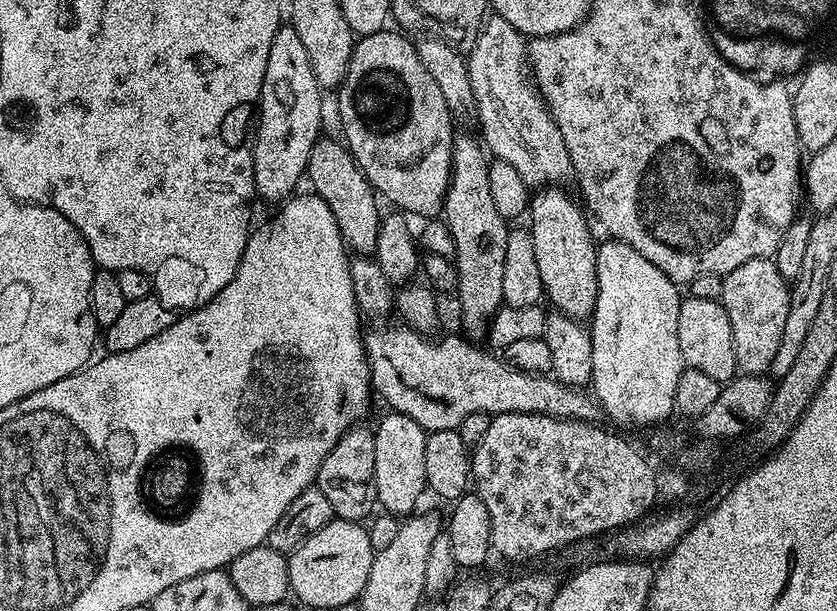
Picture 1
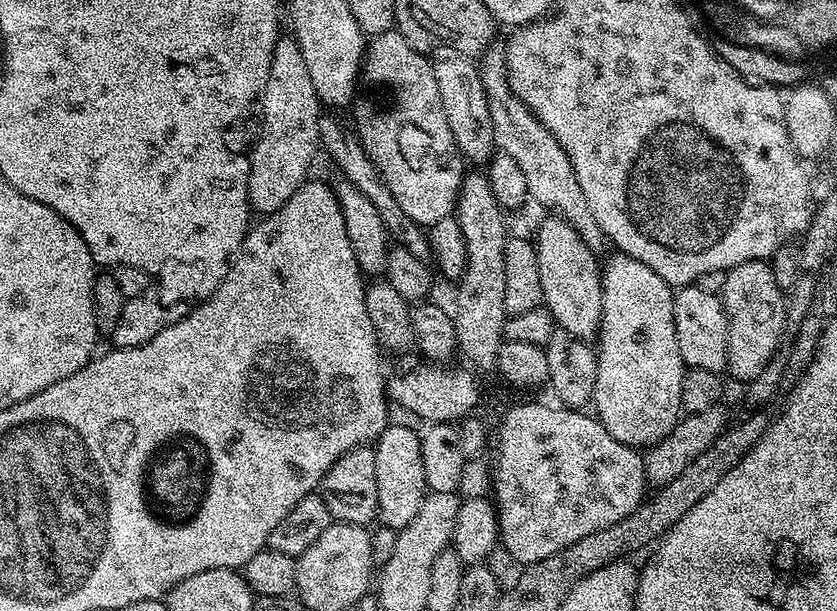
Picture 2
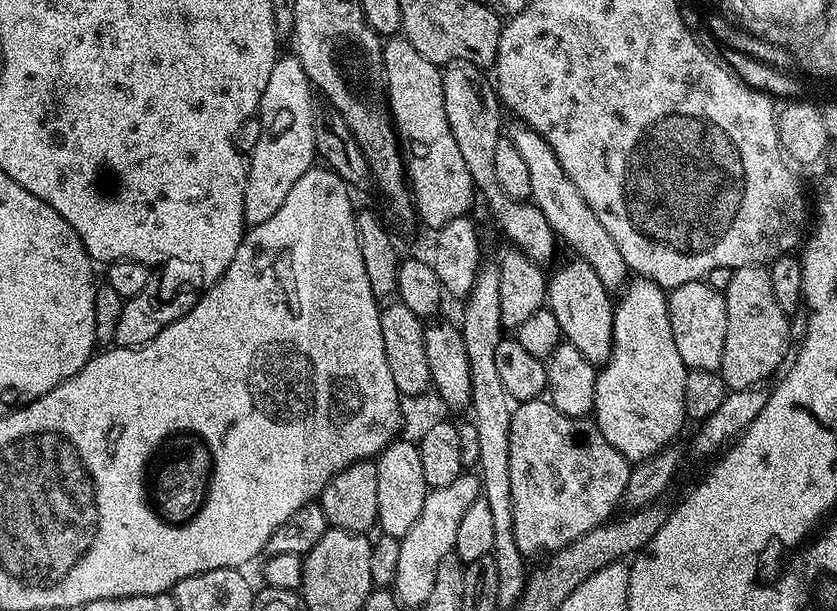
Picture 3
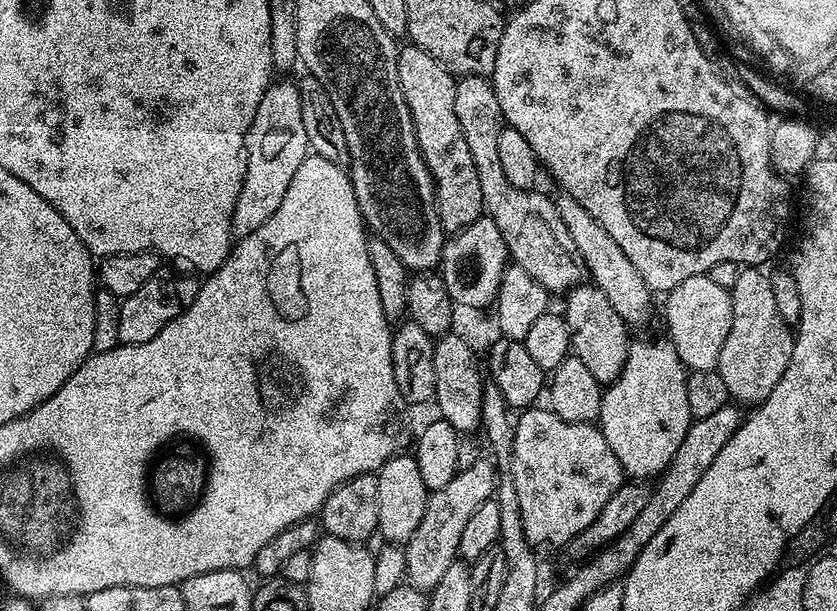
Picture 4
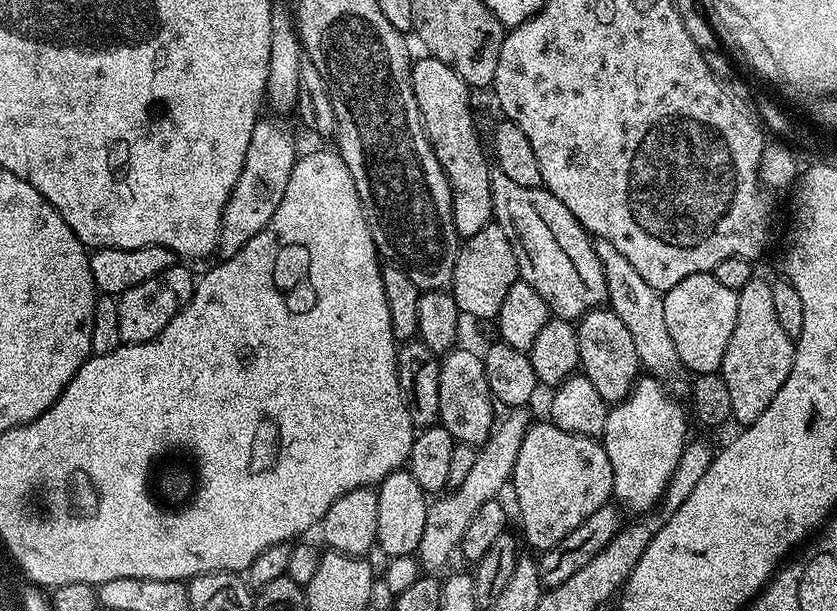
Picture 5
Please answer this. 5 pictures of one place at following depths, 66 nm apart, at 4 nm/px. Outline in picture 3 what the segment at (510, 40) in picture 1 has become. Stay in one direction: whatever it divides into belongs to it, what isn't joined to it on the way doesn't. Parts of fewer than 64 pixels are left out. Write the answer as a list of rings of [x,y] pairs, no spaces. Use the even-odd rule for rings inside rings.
[[[512,122],[509,128],[507,125],[506,138],[517,147],[518,154],[522,154],[522,158],[526,161],[526,170],[530,173],[531,203],[542,210],[542,214],[550,222],[552,231],[563,243],[565,240],[576,251],[573,253],[579,259],[590,262],[590,267],[594,269],[594,274],[598,274],[604,288],[609,290],[623,289],[630,273],[626,266],[626,258],[622,258],[622,250],[618,250],[618,246],[614,246],[614,238],[610,238],[609,232],[602,227],[602,222],[598,222],[594,210],[590,210],[590,206],[586,206],[586,198],[582,198],[582,194],[578,194],[578,186],[574,186],[574,182],[570,182],[570,178],[566,178],[566,170],[562,170],[558,158],[554,155],[554,150],[550,150],[550,144],[542,138],[542,134],[538,134],[530,125],[523,122]]]

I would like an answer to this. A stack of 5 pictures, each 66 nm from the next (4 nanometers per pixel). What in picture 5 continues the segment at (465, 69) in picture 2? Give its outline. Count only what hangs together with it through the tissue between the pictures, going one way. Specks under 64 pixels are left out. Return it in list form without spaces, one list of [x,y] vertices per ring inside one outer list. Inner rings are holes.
[[[496,170],[490,178],[490,194],[492,195],[492,215],[495,223],[500,225],[503,232],[510,233],[512,249],[516,255],[516,271],[523,283],[534,286],[538,294],[547,302],[553,317],[562,320],[579,321],[585,312],[601,307],[607,301],[608,287],[606,274],[602,270],[602,262],[596,253],[596,246],[589,233],[576,221],[574,214],[554,198],[547,188],[527,188],[518,186]]]

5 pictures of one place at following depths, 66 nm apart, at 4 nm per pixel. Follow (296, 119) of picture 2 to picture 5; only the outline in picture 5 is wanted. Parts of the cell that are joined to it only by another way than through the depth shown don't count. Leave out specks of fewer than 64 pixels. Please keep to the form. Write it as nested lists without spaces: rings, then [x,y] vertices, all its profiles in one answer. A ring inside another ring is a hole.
[[[261,118],[256,121],[254,134],[250,134],[250,146],[246,150],[246,162],[242,166],[242,174],[238,174],[238,182],[226,202],[226,210],[220,223],[220,243],[218,252],[227,258],[238,254],[258,230],[274,218],[274,210],[278,210],[278,202],[282,202],[282,194],[286,194],[286,182],[290,182],[290,170],[294,170],[298,159],[296,140],[292,132],[280,120]]]

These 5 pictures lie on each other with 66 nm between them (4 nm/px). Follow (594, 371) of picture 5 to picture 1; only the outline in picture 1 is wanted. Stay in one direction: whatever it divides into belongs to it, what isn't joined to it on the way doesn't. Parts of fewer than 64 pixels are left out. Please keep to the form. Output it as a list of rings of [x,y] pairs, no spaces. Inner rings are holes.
[[[545,186],[531,197],[530,231],[534,238],[534,259],[538,261],[538,274],[542,274],[544,296],[552,303],[551,307],[555,311],[566,313],[570,318],[584,322],[596,309],[598,298],[598,244],[597,241],[592,241],[593,225],[581,201],[564,191],[568,190],[560,186]]]

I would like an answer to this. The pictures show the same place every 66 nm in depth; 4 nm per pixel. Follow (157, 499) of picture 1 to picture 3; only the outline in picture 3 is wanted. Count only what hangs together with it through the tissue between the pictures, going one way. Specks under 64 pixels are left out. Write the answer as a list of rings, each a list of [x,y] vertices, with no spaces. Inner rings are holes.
[[[168,428],[140,464],[140,504],[164,528],[192,528],[212,500],[212,484],[216,484],[216,452],[200,428]]]

